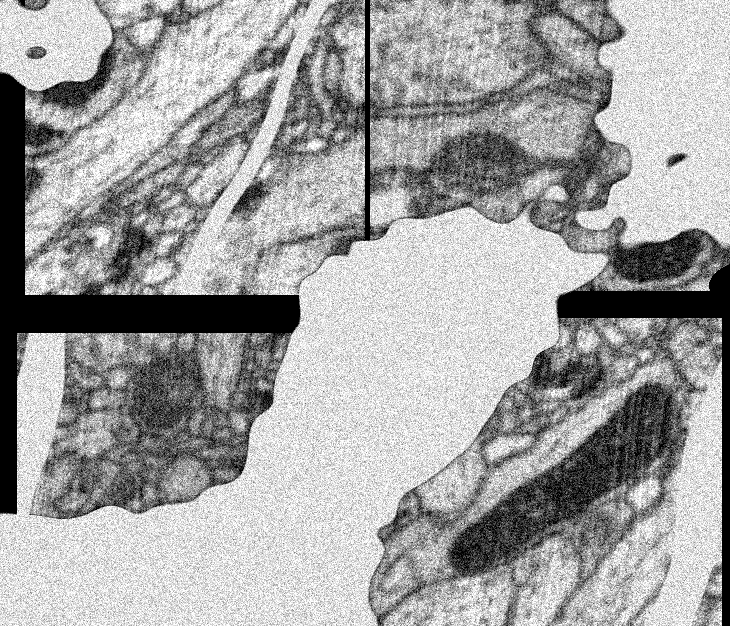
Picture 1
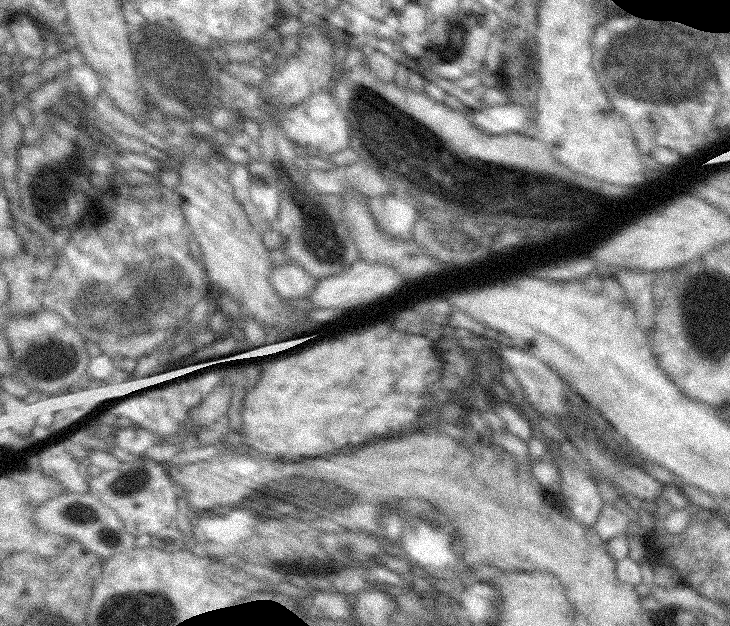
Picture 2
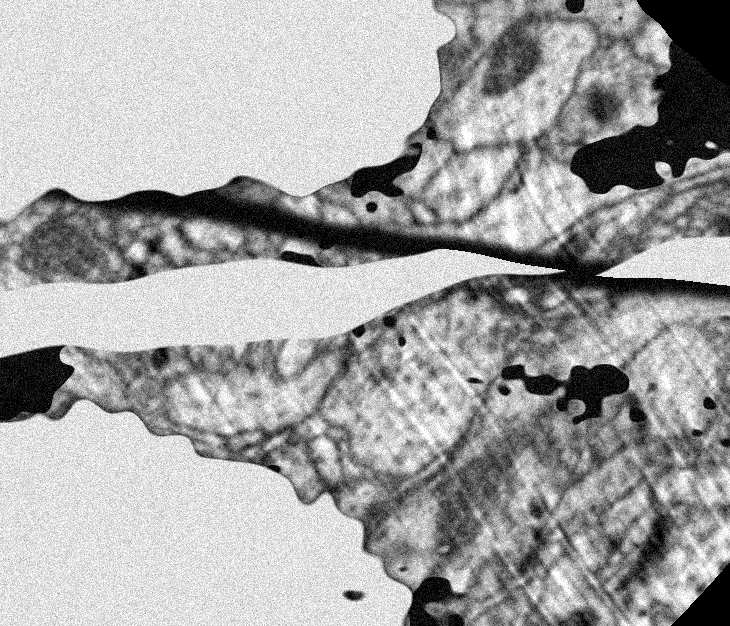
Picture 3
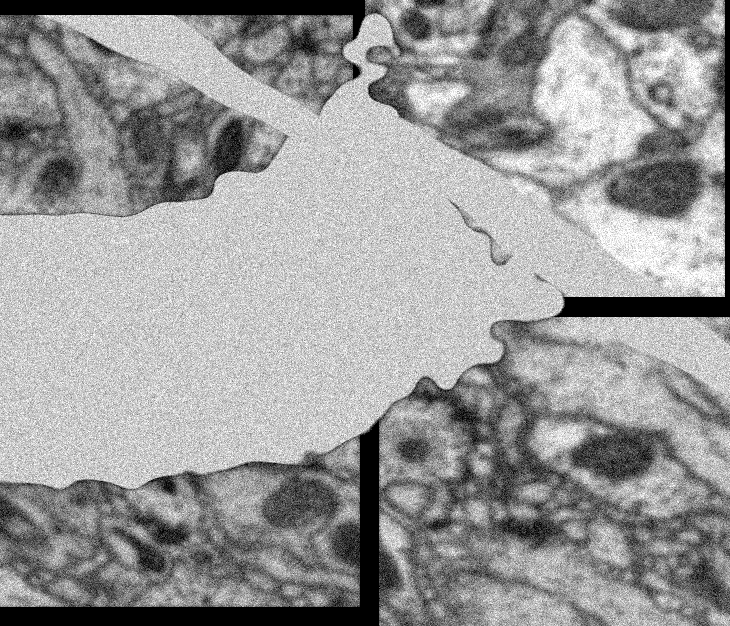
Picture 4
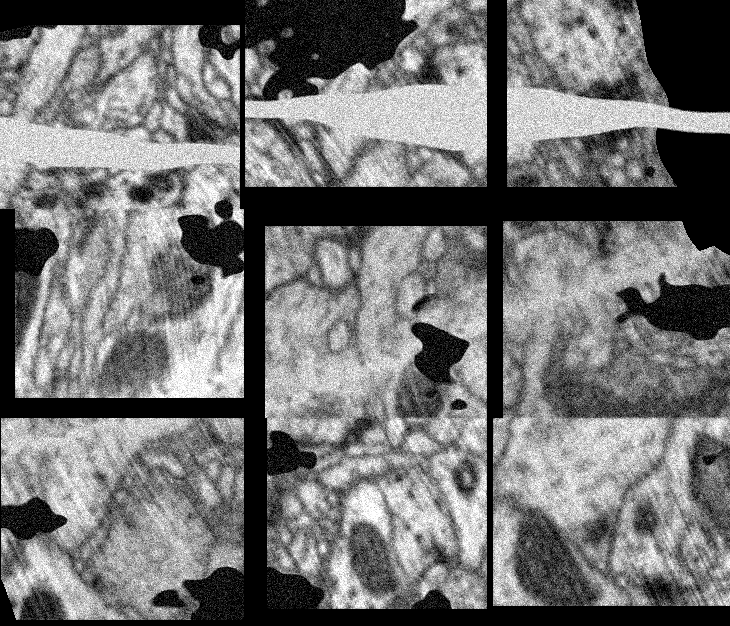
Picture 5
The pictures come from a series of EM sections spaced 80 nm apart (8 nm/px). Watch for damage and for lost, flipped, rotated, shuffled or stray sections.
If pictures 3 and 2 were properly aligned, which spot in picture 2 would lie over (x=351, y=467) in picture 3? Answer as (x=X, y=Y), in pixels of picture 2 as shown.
(x=240, y=408)

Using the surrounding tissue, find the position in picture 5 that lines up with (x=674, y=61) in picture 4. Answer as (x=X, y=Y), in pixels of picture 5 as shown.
(x=668, y=532)

